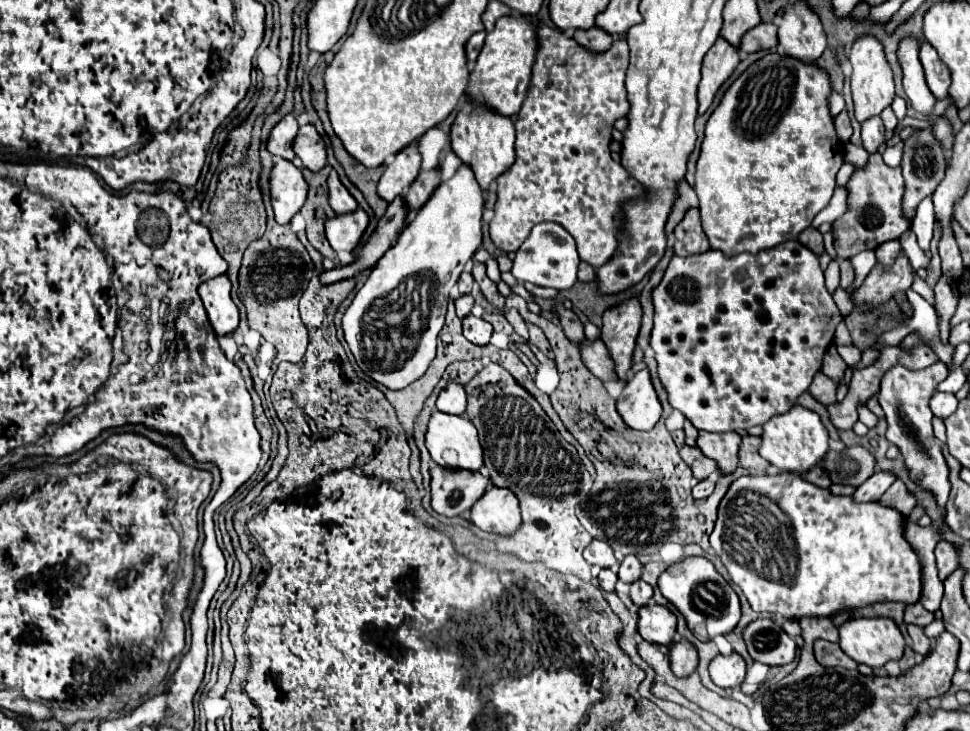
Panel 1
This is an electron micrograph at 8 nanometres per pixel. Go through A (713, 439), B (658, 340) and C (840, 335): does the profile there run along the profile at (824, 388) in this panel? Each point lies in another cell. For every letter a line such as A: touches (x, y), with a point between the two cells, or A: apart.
A: apart
B: touches (811, 379)
C: apart

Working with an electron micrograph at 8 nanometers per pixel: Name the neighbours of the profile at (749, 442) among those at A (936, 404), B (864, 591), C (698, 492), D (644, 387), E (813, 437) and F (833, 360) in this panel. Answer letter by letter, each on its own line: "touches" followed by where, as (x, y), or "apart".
A: apart
B: touches (758, 474)
C: apart
D: apart
E: touches (760, 454)
F: apart

